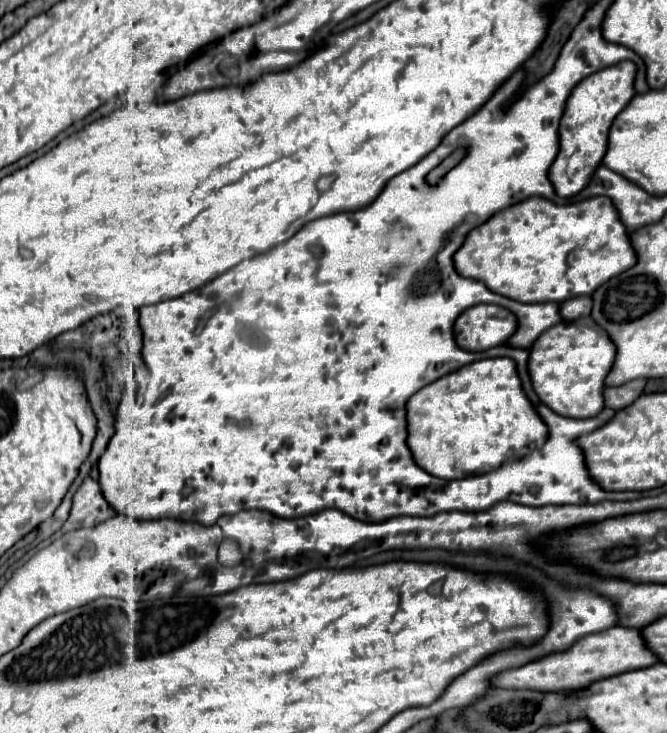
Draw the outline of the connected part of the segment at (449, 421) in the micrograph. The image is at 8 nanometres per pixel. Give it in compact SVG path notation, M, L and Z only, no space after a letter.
M488 358L466 364L464 368L428 384L408 400L408 446L416 464L428 474L444 480L486 474L502 462L522 458L532 448L540 448L548 440L548 428L532 402L526 398L516 364L510 358Z

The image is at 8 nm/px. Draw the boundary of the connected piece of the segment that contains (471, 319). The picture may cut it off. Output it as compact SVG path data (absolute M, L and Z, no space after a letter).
M480 304L464 310L456 324L454 336L462 350L484 352L504 344L518 328L518 318L496 304Z

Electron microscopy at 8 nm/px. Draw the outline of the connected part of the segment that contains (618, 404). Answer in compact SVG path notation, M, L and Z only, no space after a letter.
M634 380L624 388L606 388L606 406L614 410L622 410L630 406L638 396L642 396L644 386L646 386L646 380Z

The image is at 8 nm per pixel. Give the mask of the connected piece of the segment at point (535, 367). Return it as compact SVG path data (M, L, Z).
M592 318L552 326L530 348L530 376L540 400L560 416L592 418L604 410L604 380L614 364L616 346Z

